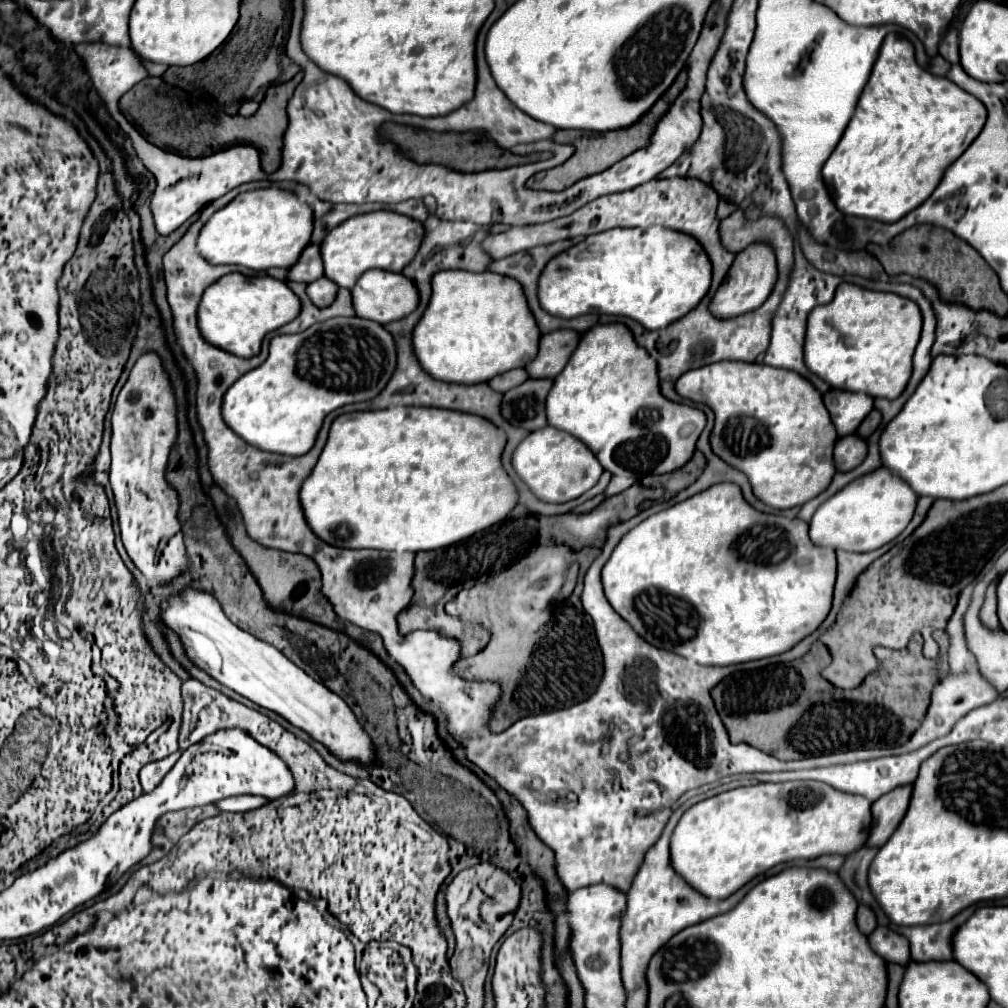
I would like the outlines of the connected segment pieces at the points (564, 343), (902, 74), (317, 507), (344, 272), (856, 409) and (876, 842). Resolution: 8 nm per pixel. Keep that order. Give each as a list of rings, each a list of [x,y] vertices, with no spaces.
[[[571,329],[553,331],[541,337],[537,357],[527,363],[527,373],[531,379],[553,379],[569,361],[571,353],[579,343],[579,333]]]
[[[889,33],[885,39],[883,39],[883,45],[881,45],[881,51],[879,51],[879,57],[873,65],[873,71],[871,71],[871,77],[859,97],[859,103],[857,103],[857,109],[855,109],[855,115],[851,117],[839,145],[835,147],[835,151],[831,153],[831,157],[827,159],[827,163],[823,165],[823,181],[827,185],[827,189],[831,191],[831,197],[833,197],[833,203],[835,207],[843,213],[843,215],[853,215],[853,217],[863,217],[863,219],[873,219],[873,221],[883,221],[883,223],[893,223],[893,221],[899,221],[901,217],[905,217],[909,211],[913,211],[915,207],[919,207],[931,193],[933,189],[939,185],[941,177],[943,177],[943,171],[975,141],[975,137],[981,133],[983,125],[985,125],[985,119],[987,119],[987,109],[985,105],[981,105],[981,101],[977,101],[973,95],[969,95],[967,91],[963,91],[961,87],[953,85],[953,81],[949,81],[947,77],[937,77],[937,75],[931,75],[927,73],[925,69],[921,69],[915,61],[915,53],[913,53],[913,45],[895,35],[895,33]]]
[[[383,409],[383,411],[355,411],[339,415],[331,429],[327,445],[311,471],[311,475],[303,481],[299,491],[301,507],[307,525],[311,531],[325,541],[327,545],[341,547],[341,549],[379,549],[379,551],[433,551],[441,547],[449,547],[457,541],[463,541],[507,517],[507,513],[517,503],[517,489],[509,475],[501,467],[501,451],[505,447],[505,433],[483,421],[481,417],[471,417],[469,413],[451,413],[449,409]]]
[[[375,211],[365,215],[355,215],[347,219],[345,223],[331,229],[321,245],[321,261],[325,277],[331,279],[337,287],[351,289],[359,275],[363,275],[367,269],[387,269],[399,273],[411,257],[415,257],[415,249],[419,249],[419,241],[423,239],[423,227],[421,223],[391,213],[391,211]]]
[[[829,389],[823,401],[839,437],[855,433],[873,409],[871,397],[863,397],[863,393],[835,393],[835,389]]]
[[[911,785],[893,789],[891,793],[879,797],[871,805],[873,825],[869,829],[869,835],[865,839],[865,847],[879,847],[891,833],[895,831],[895,825],[899,825],[899,817],[907,811],[907,801],[911,797]]]

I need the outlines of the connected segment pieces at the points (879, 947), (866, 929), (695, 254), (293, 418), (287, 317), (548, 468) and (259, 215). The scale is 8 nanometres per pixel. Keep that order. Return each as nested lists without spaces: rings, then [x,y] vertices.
[[[877,927],[869,935],[869,945],[887,963],[899,963],[899,965],[907,965],[909,963],[909,945],[907,945],[907,939],[899,937],[889,927]]]
[[[859,905],[859,909],[857,909],[857,927],[863,935],[869,935],[877,927],[877,919],[875,919],[873,911],[865,905]]]
[[[635,227],[609,229],[599,235],[589,235],[585,241],[555,255],[541,271],[537,283],[537,297],[541,307],[555,317],[573,319],[595,311],[599,315],[623,315],[641,323],[647,331],[655,331],[687,315],[705,297],[709,285],[711,263],[693,237],[675,233],[665,227]]]
[[[333,317],[329,321],[311,325],[303,333],[273,337],[267,361],[257,369],[241,375],[223,395],[223,421],[237,437],[261,451],[299,457],[313,447],[325,415],[343,405],[373,399],[383,389],[383,385],[387,385],[395,369],[395,361],[395,343],[385,327],[359,317]]]
[[[229,273],[209,285],[199,303],[199,331],[201,337],[241,359],[259,355],[261,341],[269,331],[275,331],[299,315],[301,303],[285,281],[273,277],[243,277],[241,273]]]
[[[545,427],[539,429],[539,433],[529,433],[515,447],[511,463],[521,481],[543,503],[567,503],[571,499],[577,499],[589,491],[603,473],[603,467],[595,455],[579,439],[555,427]]]
[[[279,187],[255,189],[237,195],[229,205],[213,213],[197,237],[199,255],[211,265],[241,265],[253,271],[295,263],[311,237],[313,215],[307,203]]]

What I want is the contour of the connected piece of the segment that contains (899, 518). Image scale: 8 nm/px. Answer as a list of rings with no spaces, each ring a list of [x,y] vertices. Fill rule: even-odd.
[[[881,467],[875,473],[867,473],[867,477],[851,481],[831,499],[819,505],[809,523],[809,537],[819,547],[843,549],[851,553],[875,551],[893,541],[907,527],[913,517],[915,503],[917,495],[911,491],[911,487]]]

